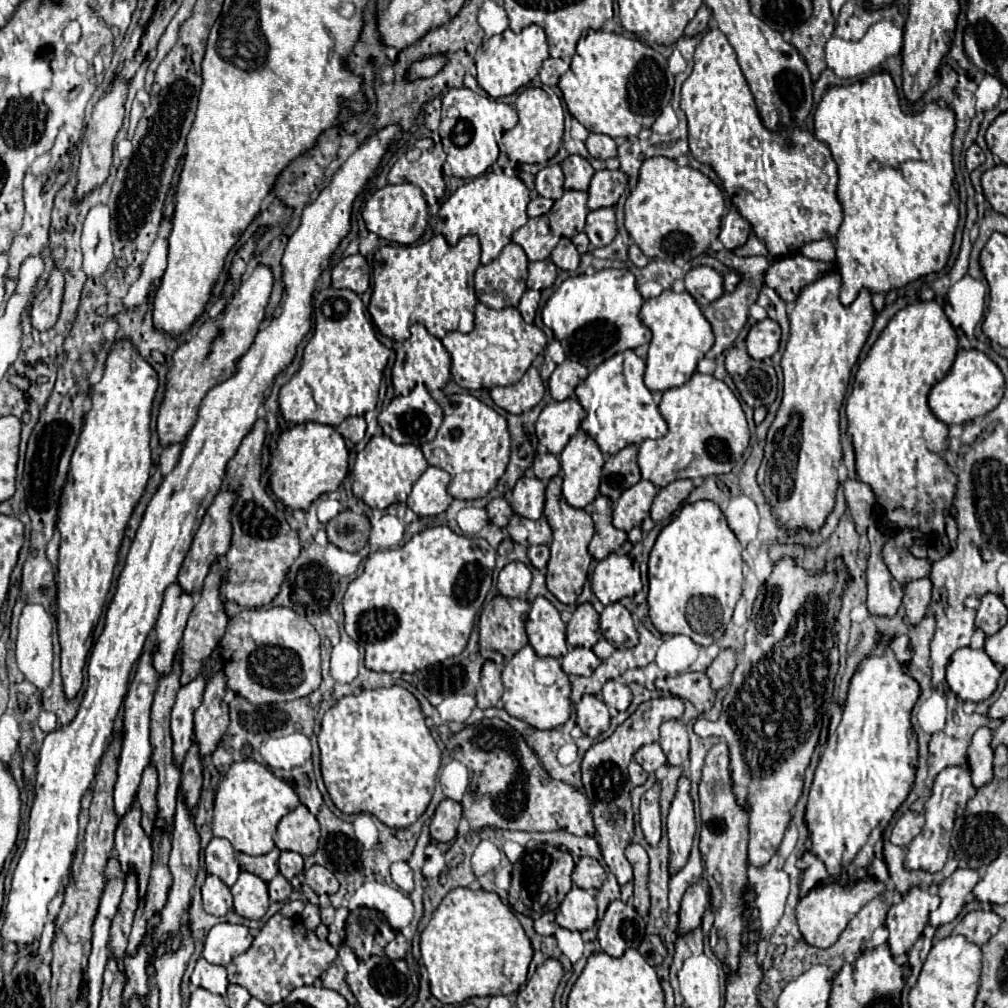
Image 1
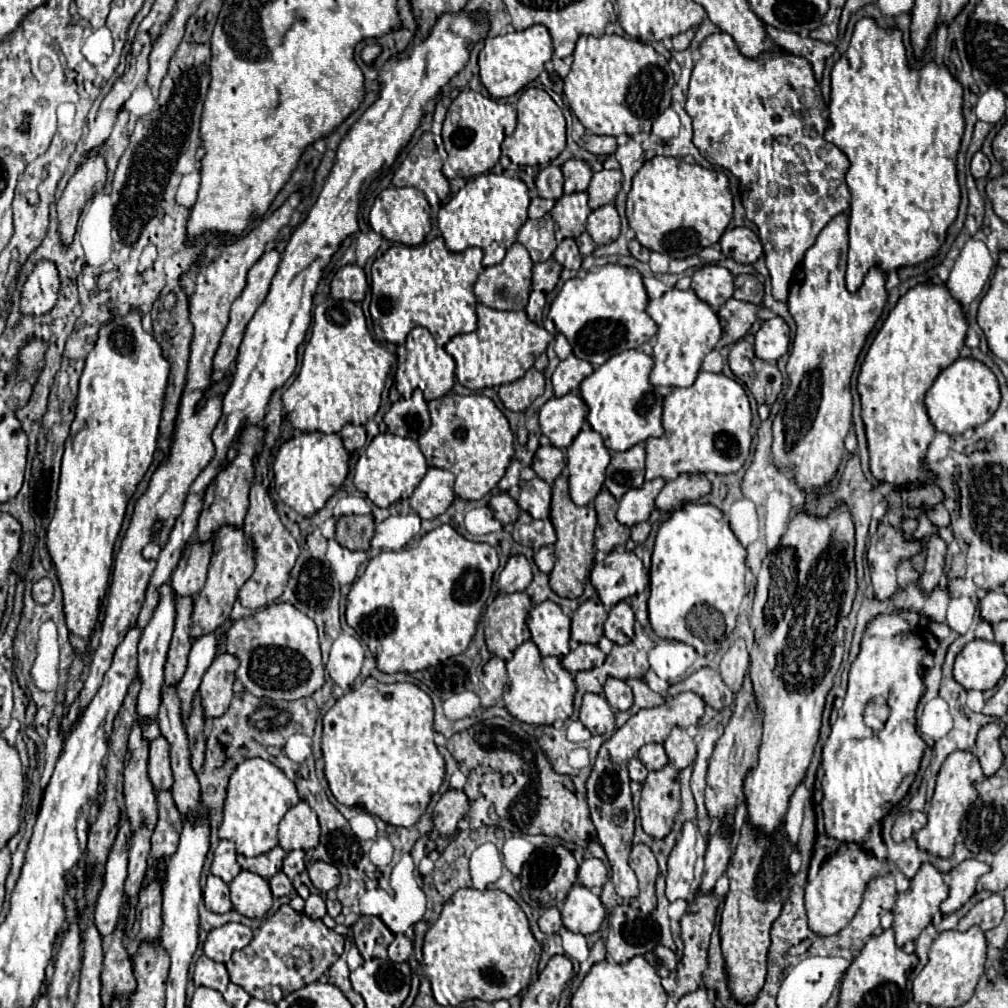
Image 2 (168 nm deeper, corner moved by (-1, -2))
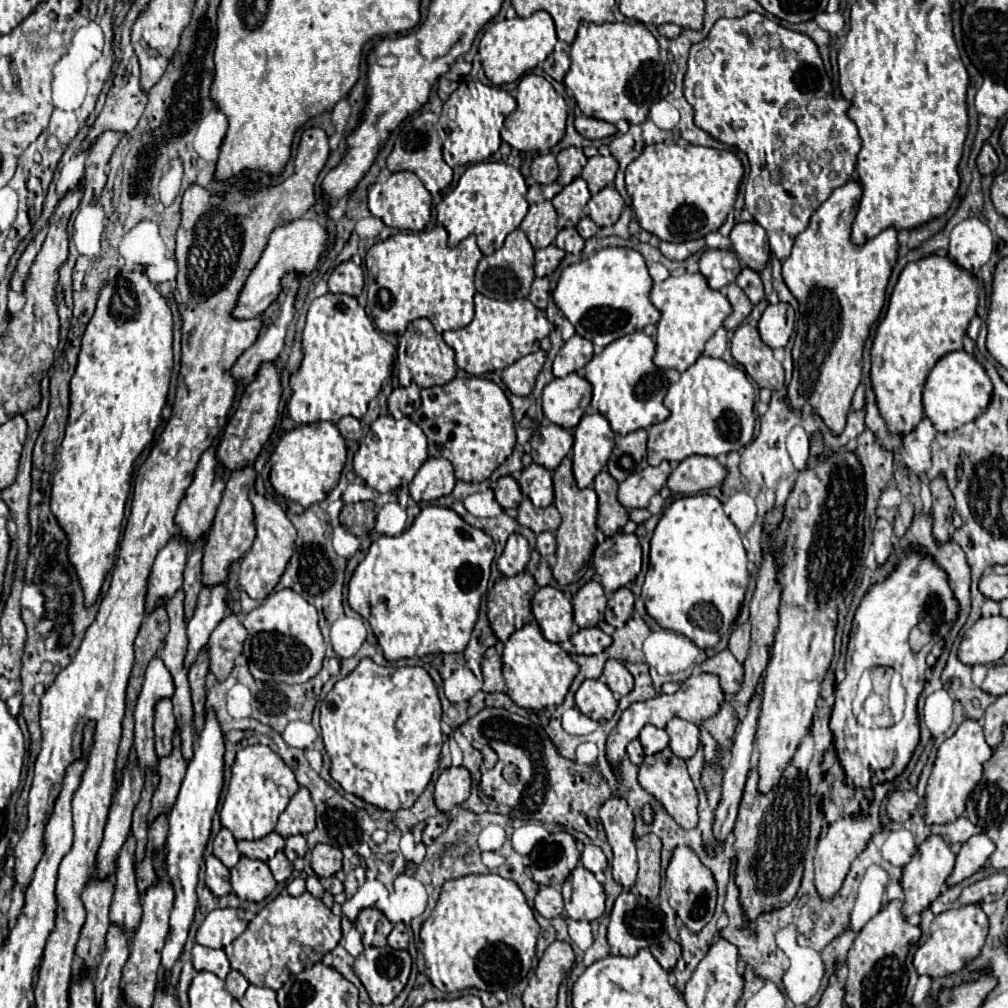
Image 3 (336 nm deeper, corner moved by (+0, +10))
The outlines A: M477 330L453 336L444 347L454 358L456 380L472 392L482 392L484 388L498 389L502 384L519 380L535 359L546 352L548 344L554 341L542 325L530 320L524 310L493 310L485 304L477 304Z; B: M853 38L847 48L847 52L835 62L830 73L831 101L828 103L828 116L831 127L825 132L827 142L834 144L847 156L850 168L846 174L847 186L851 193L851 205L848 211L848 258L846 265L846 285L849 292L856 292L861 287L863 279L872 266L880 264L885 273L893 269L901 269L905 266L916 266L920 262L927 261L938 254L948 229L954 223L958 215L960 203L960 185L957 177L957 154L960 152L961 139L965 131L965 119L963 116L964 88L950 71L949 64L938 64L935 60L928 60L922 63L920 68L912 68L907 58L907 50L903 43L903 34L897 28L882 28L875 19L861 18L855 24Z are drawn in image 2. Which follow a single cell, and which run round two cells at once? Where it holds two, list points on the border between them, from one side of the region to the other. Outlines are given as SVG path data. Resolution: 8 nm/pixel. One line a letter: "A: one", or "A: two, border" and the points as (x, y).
A: one
B: one

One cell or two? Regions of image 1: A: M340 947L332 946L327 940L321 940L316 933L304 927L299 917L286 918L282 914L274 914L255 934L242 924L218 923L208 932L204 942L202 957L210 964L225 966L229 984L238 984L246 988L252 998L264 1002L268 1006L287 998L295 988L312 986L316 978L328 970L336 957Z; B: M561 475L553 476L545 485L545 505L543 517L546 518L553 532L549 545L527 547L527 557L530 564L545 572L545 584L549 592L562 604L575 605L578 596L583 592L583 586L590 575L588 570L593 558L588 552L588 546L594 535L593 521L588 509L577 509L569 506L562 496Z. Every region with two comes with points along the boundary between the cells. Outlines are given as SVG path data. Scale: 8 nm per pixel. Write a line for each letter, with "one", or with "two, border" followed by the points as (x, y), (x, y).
A: two, border (254, 934), (249, 948), (236, 955), (227, 966)
B: two, border (549, 545), (548, 558), (546, 571)

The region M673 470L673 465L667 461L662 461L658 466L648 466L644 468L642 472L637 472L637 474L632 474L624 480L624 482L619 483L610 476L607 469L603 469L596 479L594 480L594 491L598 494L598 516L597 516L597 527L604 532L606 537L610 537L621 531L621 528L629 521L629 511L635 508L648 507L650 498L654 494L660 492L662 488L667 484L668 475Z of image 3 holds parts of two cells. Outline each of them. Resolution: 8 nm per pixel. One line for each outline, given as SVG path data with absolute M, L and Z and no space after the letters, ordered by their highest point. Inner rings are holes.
M662 461L658 466L649 465L642 472L628 476L624 482L619 483L617 500L628 511L635 508L646 509L650 498L667 484L668 475L672 470L671 463Z
M605 468L596 476L593 488L598 494L597 527L610 537L629 521L629 511L617 500L619 482Z

